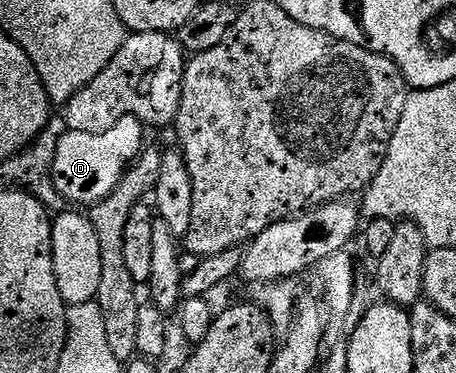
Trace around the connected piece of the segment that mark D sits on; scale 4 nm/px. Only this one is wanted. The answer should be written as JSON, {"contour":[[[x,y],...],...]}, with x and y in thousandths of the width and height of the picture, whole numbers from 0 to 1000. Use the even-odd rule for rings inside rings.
{"contour":[[[292,311],[263,319],[228,357],[143,354],[123,381],[116,410],[112,504],[118,501],[127,525],[186,555],[221,539],[248,517],[274,458],[314,408],[316,354],[314,327]]]}

